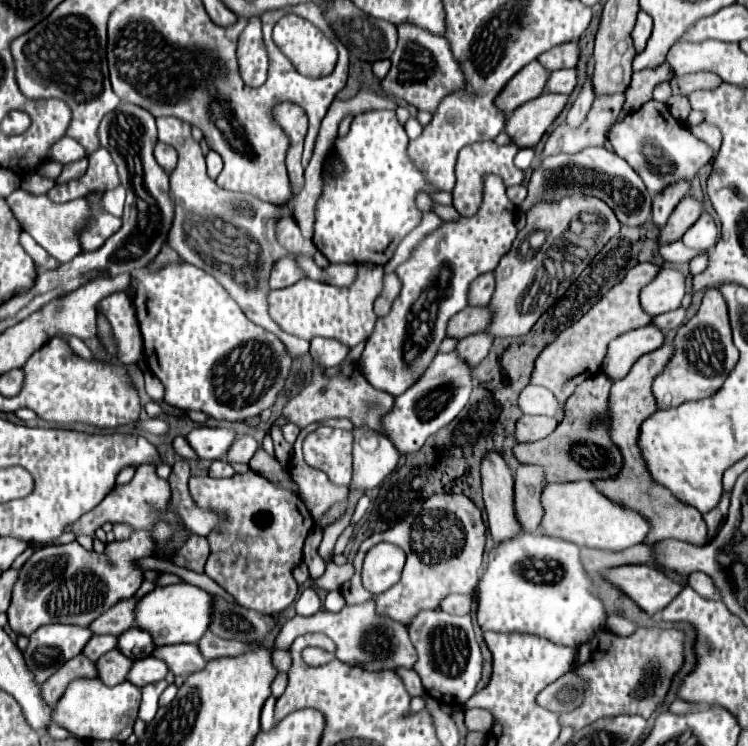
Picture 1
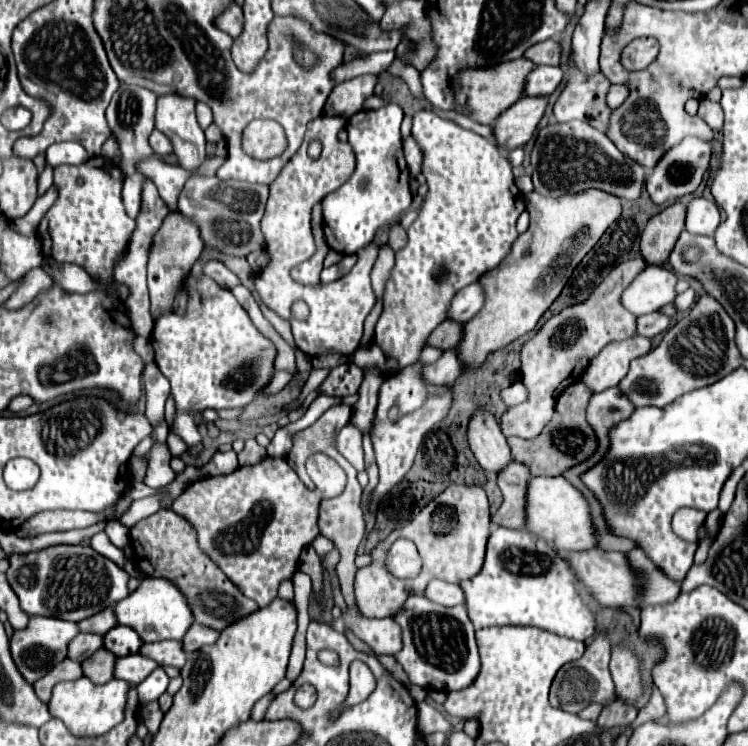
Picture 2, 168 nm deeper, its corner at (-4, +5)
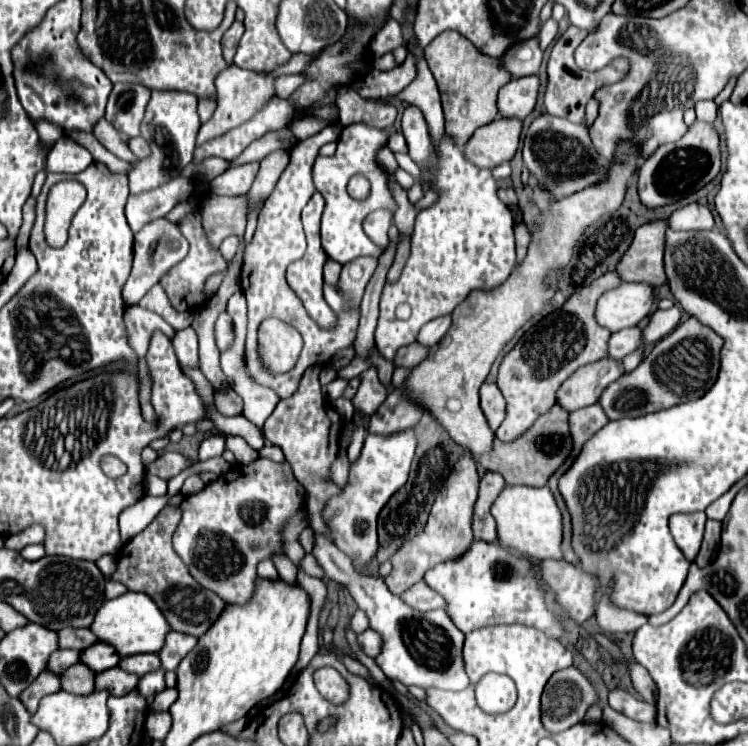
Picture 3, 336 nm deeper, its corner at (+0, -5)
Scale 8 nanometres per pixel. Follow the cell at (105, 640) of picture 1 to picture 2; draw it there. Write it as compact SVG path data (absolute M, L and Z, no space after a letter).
M78 634L68 644L68 658L82 662L82 660L86 660L86 656L92 656L102 646L104 646L102 636L98 636L98 634Z

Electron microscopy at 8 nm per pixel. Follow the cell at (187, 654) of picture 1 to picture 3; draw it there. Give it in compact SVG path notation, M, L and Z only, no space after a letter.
M134 654L134 656L122 658L118 666L120 666L122 670L126 670L126 672L144 676L144 674L148 674L148 672L158 670L162 664L160 664L158 654Z

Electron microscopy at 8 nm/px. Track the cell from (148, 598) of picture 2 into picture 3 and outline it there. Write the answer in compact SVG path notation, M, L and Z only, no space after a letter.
M126 592L114 600L104 602L90 628L98 636L98 640L112 644L120 656L158 652L166 642L166 634L172 632L162 610L158 610L156 602L142 592Z

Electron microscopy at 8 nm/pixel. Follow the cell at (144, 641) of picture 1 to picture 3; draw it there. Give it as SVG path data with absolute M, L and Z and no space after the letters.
M96 642L94 646L82 650L80 662L90 666L94 672L102 672L102 670L118 666L120 654L114 652L114 648L108 642Z

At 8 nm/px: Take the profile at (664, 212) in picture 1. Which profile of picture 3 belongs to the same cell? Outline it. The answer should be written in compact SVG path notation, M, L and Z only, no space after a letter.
M696 120L678 142L660 146L648 160L644 160L638 178L638 194L646 208L652 210L662 208L702 190L718 172L720 172L720 138L714 126Z

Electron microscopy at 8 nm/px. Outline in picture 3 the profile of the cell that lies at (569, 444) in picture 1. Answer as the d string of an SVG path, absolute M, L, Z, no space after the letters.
M554 404L538 422L518 440L514 442L500 442L494 440L494 450L490 454L480 456L480 464L486 470L500 472L508 484L526 484L526 486L546 486L548 478L564 464L564 460L572 452L572 438L570 438L570 424L568 412L562 406Z

